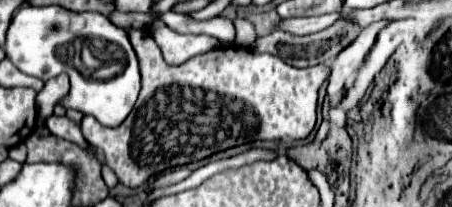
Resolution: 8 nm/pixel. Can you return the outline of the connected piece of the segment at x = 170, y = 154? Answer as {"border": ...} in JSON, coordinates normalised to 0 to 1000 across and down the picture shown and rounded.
{"border":[[[285,130],[281,140],[281,169],[290,179],[290,217],[308,275],[308,324],[312,324],[312,449],[308,449],[308,478],[299,498],[299,527],[290,536],[290,556],[254,623],[246,614],[228,614],[210,565],[188,565],[179,585],[179,633],[184,633],[184,662],[206,700],[215,710],[219,729],[228,729],[232,749],[232,797],[250,816],[250,836],[259,845],[263,884],[272,884],[277,903],[312,903],[321,894],[334,855],[343,855],[347,836],[361,836],[369,816],[383,816],[392,797],[409,797],[409,787],[427,787],[427,778],[445,778],[445,768],[458,768],[467,749],[476,749],[480,729],[498,729],[498,720],[511,720],[511,710],[529,710],[529,700],[542,700],[542,691],[560,691],[560,681],[622,681],[622,671],[653,671],[653,681],[666,681],[666,671],[679,671],[679,652],[692,633],[697,594],[701,594],[701,469],[706,469],[706,430],[710,411],[723,391],[728,372],[728,295],[723,304],[710,304],[701,324],[679,324],[679,333],[657,333],[657,324],[644,324],[635,314],[626,285],[600,266],[600,256],[564,256],[555,246],[551,227],[485,227],[467,256],[454,256],[454,266],[436,266],[427,275],[423,295],[396,314],[396,324],[378,324],[365,304],[343,188],[334,179],[330,159],[330,130],[316,130],[316,140],[294,140]]]}

